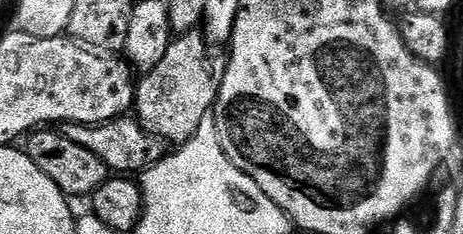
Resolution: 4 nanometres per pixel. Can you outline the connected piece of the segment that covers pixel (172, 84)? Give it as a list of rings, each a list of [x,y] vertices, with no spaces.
[[[201,32],[180,34],[167,48],[167,56],[149,70],[135,86],[135,117],[141,127],[162,143],[184,144],[206,125],[205,117],[214,113],[222,67],[212,58],[211,47]]]

